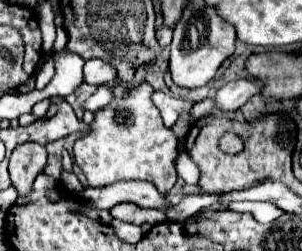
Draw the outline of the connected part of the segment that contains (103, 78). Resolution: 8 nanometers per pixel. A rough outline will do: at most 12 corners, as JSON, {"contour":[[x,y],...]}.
{"contour":[[93,59],[83,67],[85,83],[97,87],[111,83],[115,73]]}

